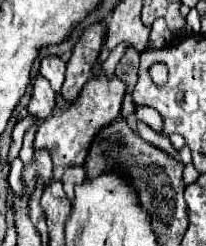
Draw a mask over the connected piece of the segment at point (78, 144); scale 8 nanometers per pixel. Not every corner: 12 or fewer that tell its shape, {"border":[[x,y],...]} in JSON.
{"border":[[101,70],[59,116],[39,124],[53,176],[83,166],[103,124],[117,120],[125,82]]}

